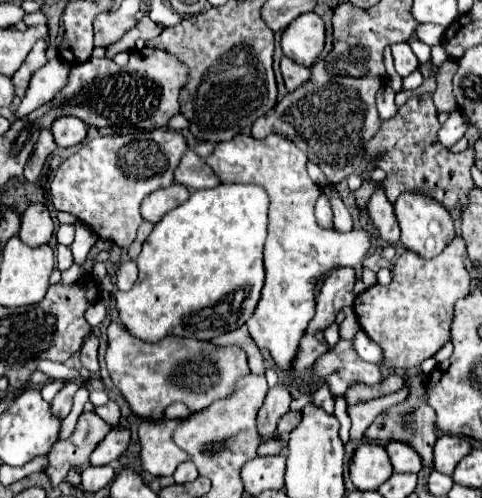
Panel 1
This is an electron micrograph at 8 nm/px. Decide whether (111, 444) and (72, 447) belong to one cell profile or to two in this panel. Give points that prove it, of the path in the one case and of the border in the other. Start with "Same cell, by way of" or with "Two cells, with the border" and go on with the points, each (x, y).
Two cells, with the border (90, 463), (90, 455), (93, 453), (93, 450), (107, 436), (112, 427)

